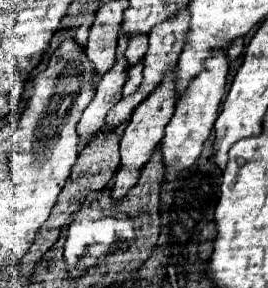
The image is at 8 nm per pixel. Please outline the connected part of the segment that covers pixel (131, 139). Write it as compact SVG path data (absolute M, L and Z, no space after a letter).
M175 72L167 74L165 82L161 82L161 86L147 98L147 102L137 106L137 110L133 112L131 122L127 124L127 128L125 128L125 132L121 136L121 142L119 142L119 146L121 146L121 164L119 164L119 170L117 170L113 186L111 186L111 198L113 198L115 204L121 198L125 198L129 194L129 190L137 184L141 168L149 162L153 150L159 146L159 142L161 142L161 138L165 134L163 130L165 130L167 122L171 120L171 116L175 112L175 102L177 102L173 78L175 78Z

